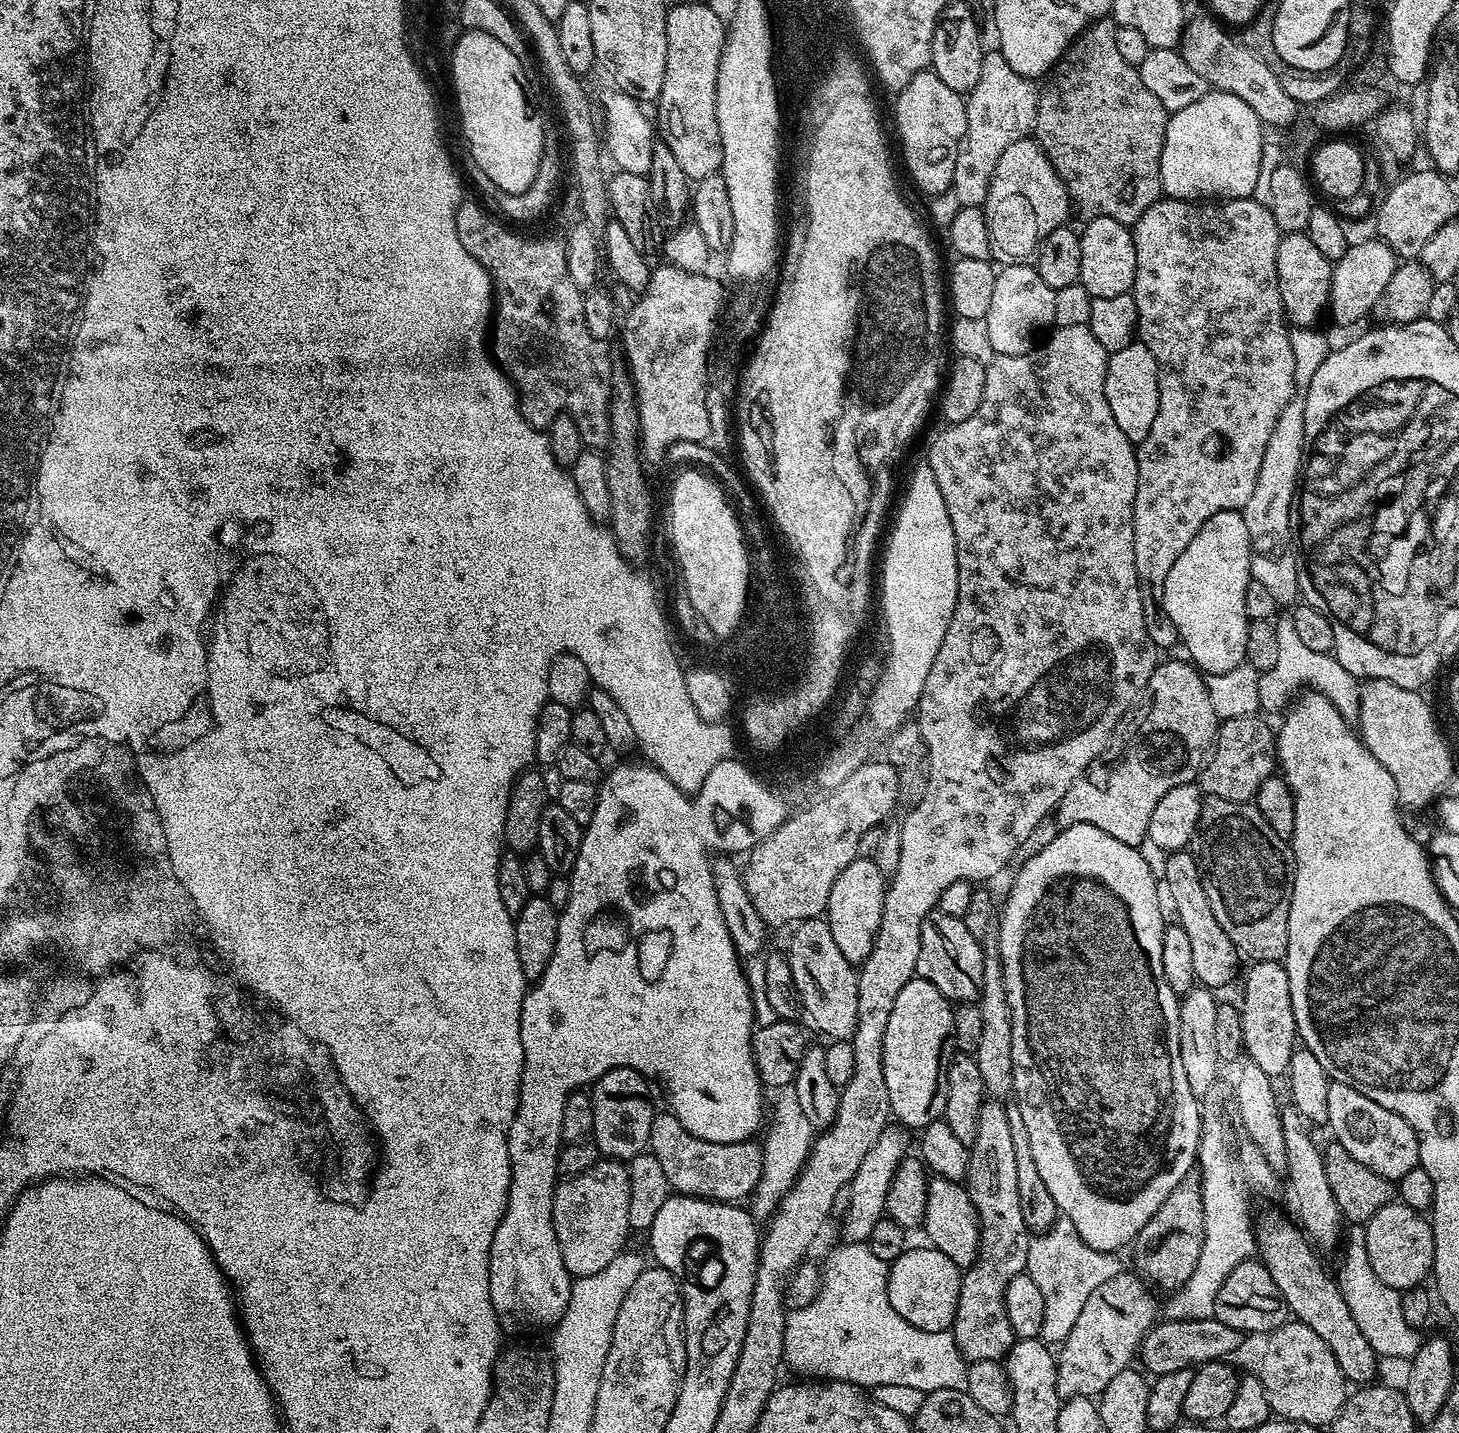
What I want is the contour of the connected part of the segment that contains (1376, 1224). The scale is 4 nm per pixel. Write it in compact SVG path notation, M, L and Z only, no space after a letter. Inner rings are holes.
M1393 1202L1382 1206L1382 1210L1378 1210L1378 1214L1363 1225L1363 1230L1370 1266L1374 1266L1374 1274L1378 1274L1386 1286L1397 1290L1419 1288L1425 1283L1424 1279L1429 1279L1434 1262L1434 1234L1431 1219L1425 1213Z

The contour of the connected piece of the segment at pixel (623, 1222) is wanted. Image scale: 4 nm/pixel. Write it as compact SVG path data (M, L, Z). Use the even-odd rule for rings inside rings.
M611 1158L597 1159L584 1172L577 1176L564 1178L556 1185L552 1198L552 1220L554 1234L557 1235L562 1262L572 1278L596 1274L610 1264L614 1257L625 1251L624 1239L630 1235L628 1215L630 1214L630 1178L627 1167L621 1161Z

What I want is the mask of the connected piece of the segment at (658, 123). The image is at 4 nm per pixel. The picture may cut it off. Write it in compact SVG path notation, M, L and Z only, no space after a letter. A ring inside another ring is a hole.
M672 4L666 18L666 78L662 78L660 97L654 101L654 124L659 139L674 153L678 166L695 182L710 174L720 172L722 162L722 134L718 130L716 91L718 90L718 66L724 49L726 24L708 4Z

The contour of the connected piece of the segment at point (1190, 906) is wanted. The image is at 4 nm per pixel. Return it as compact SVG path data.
M1181 850L1168 853L1166 858L1166 878L1163 887L1168 887L1168 896L1172 899L1172 908L1176 911L1175 919L1186 930L1193 955L1194 974L1203 987L1213 990L1224 988L1236 976L1236 958L1238 951L1226 930L1214 918L1214 910L1210 910L1210 898L1206 898L1206 890L1202 886L1202 878L1198 870L1198 862L1191 851Z

